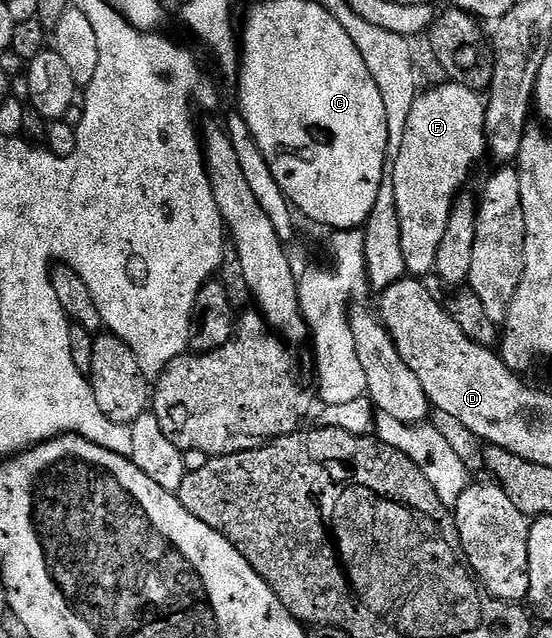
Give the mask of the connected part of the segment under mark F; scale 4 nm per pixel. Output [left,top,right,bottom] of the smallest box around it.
[390,83,486,278]

